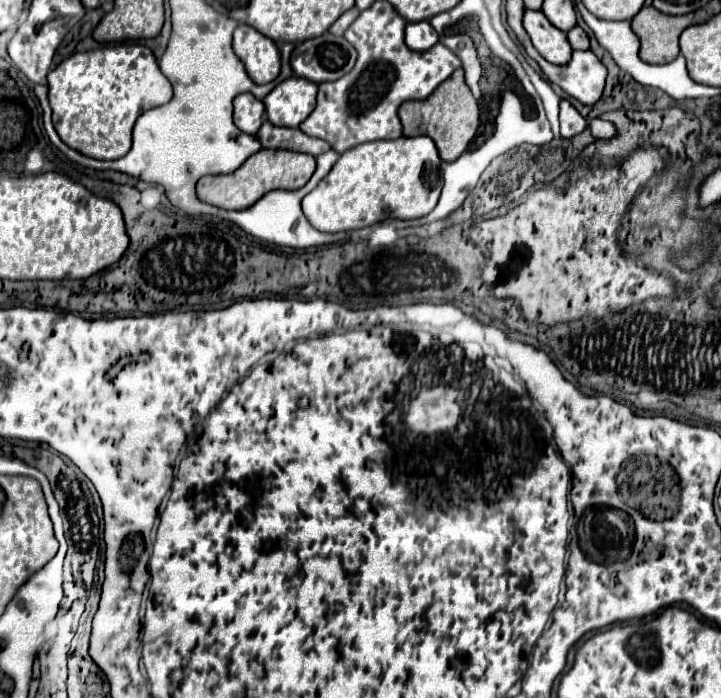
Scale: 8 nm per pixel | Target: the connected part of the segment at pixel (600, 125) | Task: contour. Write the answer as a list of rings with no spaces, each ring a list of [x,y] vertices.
[[[601,118],[591,120],[591,122],[589,122],[589,128],[591,128],[591,132],[593,132],[593,136],[595,136],[597,140],[611,140],[611,138],[617,134],[615,126],[613,126],[611,122],[601,120]]]

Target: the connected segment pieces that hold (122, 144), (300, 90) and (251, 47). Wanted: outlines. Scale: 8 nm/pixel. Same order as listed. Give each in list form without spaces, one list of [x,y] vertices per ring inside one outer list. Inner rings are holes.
[[[115,44],[81,52],[65,58],[55,70],[49,72],[49,102],[53,108],[53,124],[61,140],[95,160],[117,160],[131,148],[131,130],[135,120],[149,108],[163,106],[173,98],[169,80],[157,66],[153,52],[141,44]]]
[[[299,76],[279,82],[263,100],[267,118],[275,126],[297,128],[315,108],[317,84]]]
[[[239,24],[233,34],[233,52],[243,60],[255,84],[273,82],[279,76],[281,58],[277,44],[247,24]]]

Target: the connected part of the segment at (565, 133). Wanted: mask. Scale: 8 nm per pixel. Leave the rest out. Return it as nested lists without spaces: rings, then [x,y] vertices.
[[[567,100],[561,102],[559,122],[561,122],[561,138],[567,138],[567,140],[581,134],[587,126],[587,120]]]

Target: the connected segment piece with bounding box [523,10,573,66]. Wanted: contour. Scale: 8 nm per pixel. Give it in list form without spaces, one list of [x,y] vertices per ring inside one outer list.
[[[525,10],[523,24],[525,24],[525,30],[527,30],[535,50],[547,62],[551,62],[555,66],[563,66],[571,60],[573,50],[567,42],[565,32],[551,26],[551,22],[547,22],[547,18],[541,10]]]

